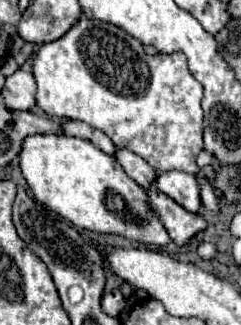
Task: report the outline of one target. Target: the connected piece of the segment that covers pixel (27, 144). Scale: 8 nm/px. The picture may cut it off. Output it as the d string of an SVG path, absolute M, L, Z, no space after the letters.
M64 135L26 137L20 151L20 169L34 197L78 229L102 235L122 235L136 243L168 245L170 237L150 209L148 193L130 179L112 155L98 151L84 139Z

